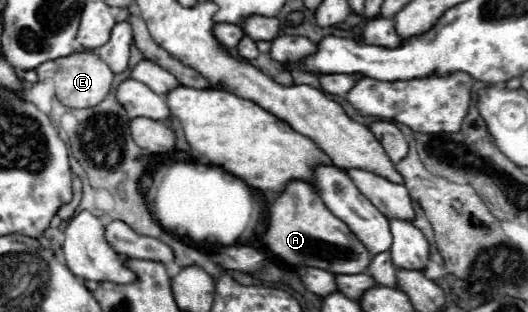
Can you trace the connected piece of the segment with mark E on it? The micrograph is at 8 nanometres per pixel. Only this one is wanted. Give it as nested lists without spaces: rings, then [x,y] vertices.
[[[91,50],[75,52],[75,54],[67,56],[67,58],[49,60],[45,64],[41,64],[35,72],[37,72],[41,82],[51,80],[55,84],[55,94],[57,94],[59,102],[69,106],[69,108],[91,108],[91,106],[97,106],[101,100],[105,100],[105,96],[111,90],[111,82],[113,82],[111,68]]]

